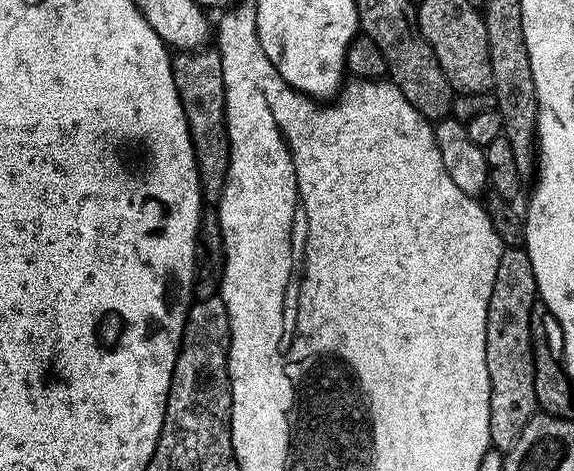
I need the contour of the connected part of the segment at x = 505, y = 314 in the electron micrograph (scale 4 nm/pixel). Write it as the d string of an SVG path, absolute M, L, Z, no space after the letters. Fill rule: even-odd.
M505 249L504 255L498 260L498 276L494 276L494 292L490 296L488 315L486 316L486 372L490 372L490 440L492 446L501 452L507 452L518 444L518 436L522 436L522 428L538 412L536 404L536 393L534 392L534 360L532 359L532 337L530 336L530 312L538 300L536 292L536 281L534 280L534 268L530 268L530 256L528 251L521 249Z

